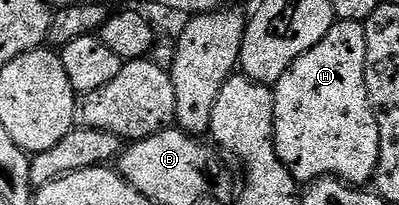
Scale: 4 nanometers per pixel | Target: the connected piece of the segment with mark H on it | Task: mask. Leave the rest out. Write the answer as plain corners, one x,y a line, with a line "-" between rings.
337,21
335,25
332,25
321,41
310,51
303,53
282,75
282,79
276,82
272,98
274,99
274,135
272,138
276,144
276,154
278,159
282,159
282,163
295,181
311,183
321,179
335,179
357,187
364,187
375,178
380,140
378,139
378,123
366,91
366,31
361,22

